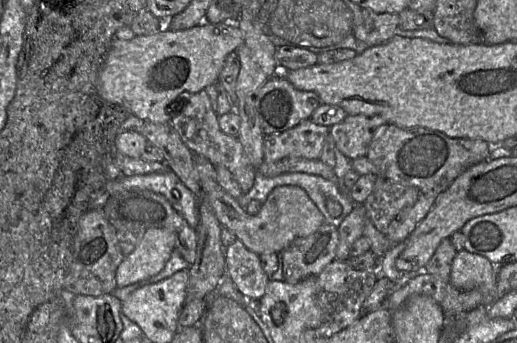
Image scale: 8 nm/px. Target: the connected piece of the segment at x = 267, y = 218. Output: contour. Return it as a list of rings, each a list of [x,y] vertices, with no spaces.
[[[283,185],[274,188],[255,215],[247,213],[246,207],[242,207],[237,199],[221,187],[204,195],[220,224],[232,231],[247,249],[259,256],[264,253],[278,254],[295,239],[313,234],[326,223],[307,192],[299,186]]]

